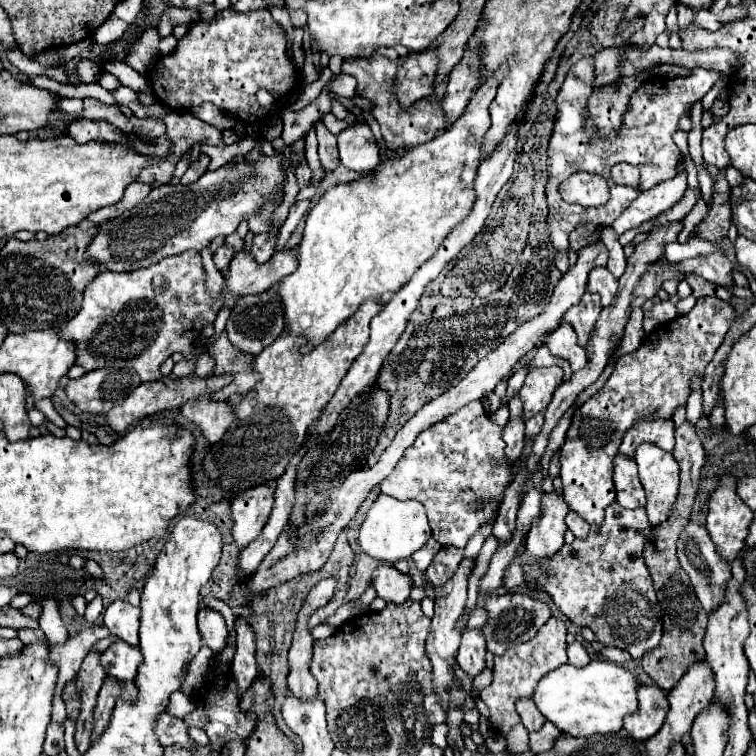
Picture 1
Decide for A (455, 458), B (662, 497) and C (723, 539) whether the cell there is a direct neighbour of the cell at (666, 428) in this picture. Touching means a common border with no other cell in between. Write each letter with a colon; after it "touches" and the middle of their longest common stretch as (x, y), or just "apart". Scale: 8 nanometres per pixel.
A: apart
B: touches (653, 444)
C: apart

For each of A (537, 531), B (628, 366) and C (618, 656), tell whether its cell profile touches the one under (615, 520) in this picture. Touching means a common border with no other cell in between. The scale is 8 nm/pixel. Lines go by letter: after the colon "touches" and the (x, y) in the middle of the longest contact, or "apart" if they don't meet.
A: touches (545, 556)
B: touches (604, 515)
C: touches (621, 648)

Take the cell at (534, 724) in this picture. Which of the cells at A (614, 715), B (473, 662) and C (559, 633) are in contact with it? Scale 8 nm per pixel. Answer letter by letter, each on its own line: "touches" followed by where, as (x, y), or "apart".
A: touches (538, 709)
B: apart
C: touches (515, 703)

